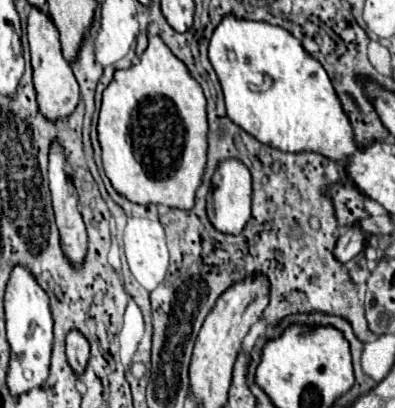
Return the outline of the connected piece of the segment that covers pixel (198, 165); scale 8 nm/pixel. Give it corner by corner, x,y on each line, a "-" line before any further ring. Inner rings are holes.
148,33
148,47
138,63
130,69
116,69
114,79
104,89
98,115
98,141
106,177
122,197
138,205
164,205
184,211
194,207
194,195
202,183
208,151
206,97
188,67
164,45
164,41
160,41
158,35

